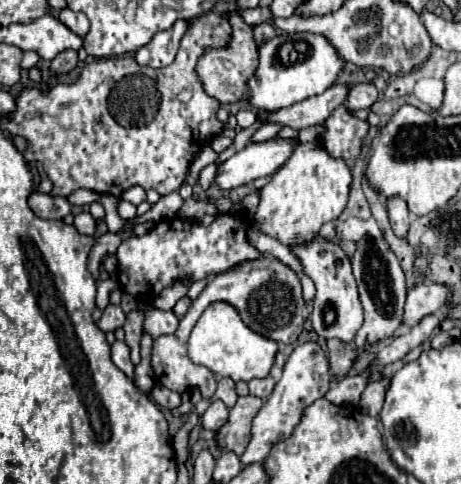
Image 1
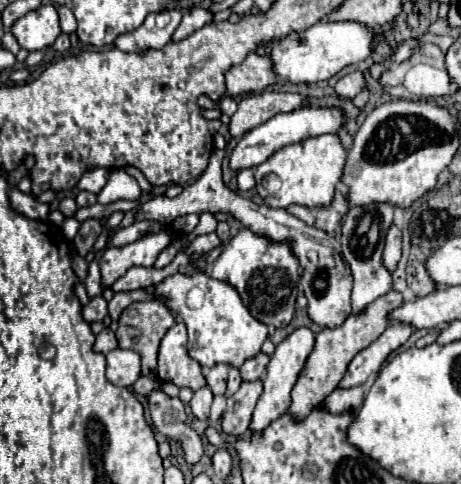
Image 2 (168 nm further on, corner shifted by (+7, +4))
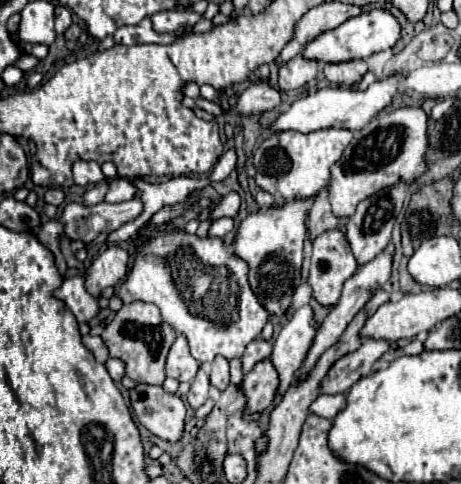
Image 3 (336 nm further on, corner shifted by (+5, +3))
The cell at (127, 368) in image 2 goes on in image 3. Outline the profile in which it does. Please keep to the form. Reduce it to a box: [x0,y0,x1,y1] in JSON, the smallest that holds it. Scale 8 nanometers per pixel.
[106,357,126,383]

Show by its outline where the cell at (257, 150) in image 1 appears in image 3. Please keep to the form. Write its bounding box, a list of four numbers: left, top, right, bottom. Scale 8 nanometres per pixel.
[270,75,400,133]

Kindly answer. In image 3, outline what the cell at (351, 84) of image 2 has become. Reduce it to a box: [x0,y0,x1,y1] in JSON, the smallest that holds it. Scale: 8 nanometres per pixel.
[324,61,368,85]

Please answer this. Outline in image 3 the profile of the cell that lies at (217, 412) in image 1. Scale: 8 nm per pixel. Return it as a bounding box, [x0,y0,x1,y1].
[188,369,210,409]

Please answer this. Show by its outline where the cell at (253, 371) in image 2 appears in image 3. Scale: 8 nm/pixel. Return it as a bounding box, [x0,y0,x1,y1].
[242,339,272,373]

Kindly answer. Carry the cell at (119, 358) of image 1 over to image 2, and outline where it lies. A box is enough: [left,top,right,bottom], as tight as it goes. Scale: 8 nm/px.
[94,328,118,354]

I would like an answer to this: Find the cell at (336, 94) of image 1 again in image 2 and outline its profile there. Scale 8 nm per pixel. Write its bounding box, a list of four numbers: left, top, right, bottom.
[230,92,306,138]

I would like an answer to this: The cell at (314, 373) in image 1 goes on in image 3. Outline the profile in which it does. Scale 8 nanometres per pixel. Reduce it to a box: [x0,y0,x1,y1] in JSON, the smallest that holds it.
[270,305,316,395]

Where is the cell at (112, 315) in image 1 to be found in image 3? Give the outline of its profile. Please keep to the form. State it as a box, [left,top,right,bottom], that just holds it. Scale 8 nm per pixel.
[54,277,100,323]

